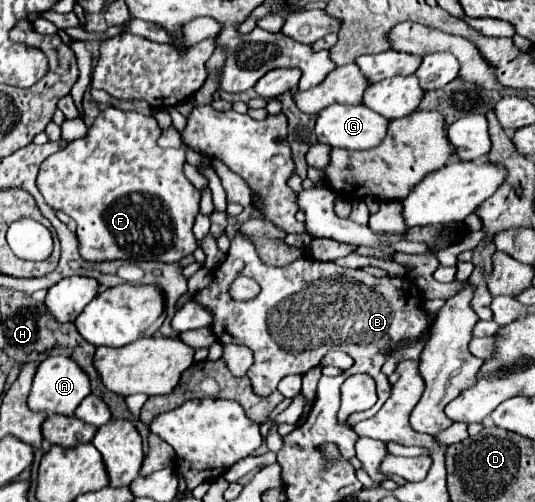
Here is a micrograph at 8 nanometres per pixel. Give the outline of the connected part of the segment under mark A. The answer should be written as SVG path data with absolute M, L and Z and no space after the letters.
M50 356L44 362L40 362L36 368L32 398L28 398L28 408L32 412L74 416L74 410L88 394L90 394L90 382L88 382L88 376L78 368L78 364L66 356Z

